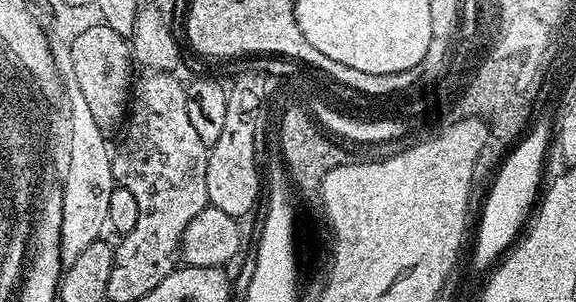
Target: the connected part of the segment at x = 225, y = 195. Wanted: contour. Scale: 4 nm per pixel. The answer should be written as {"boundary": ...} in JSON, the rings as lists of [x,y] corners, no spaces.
{"boundary":[[[230,113],[224,122],[220,139],[208,151],[208,197],[209,206],[224,209],[224,213],[243,217],[254,207],[258,199],[258,165],[254,162],[252,129],[244,125],[244,119],[236,113]]]}

